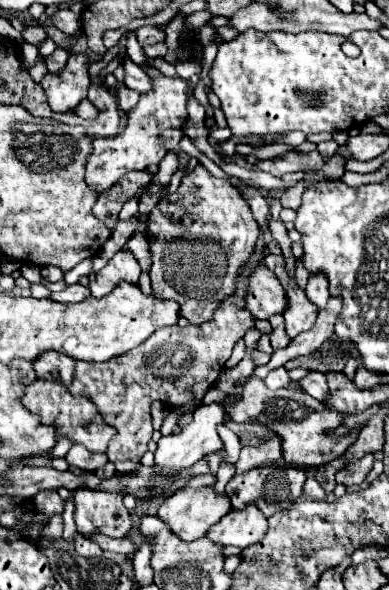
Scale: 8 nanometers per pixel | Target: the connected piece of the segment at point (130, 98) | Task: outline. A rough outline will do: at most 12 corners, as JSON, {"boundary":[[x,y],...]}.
{"boundary":[[122,84],[118,88],[118,104],[122,110],[138,102],[138,92]]}

